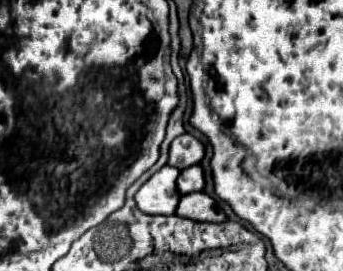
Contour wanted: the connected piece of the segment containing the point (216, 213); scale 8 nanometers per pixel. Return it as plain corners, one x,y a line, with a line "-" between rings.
188,193
180,197
180,203
176,207
176,215
192,219
192,221
208,221
218,223
226,221
226,215
222,209
216,207
214,199
206,193

